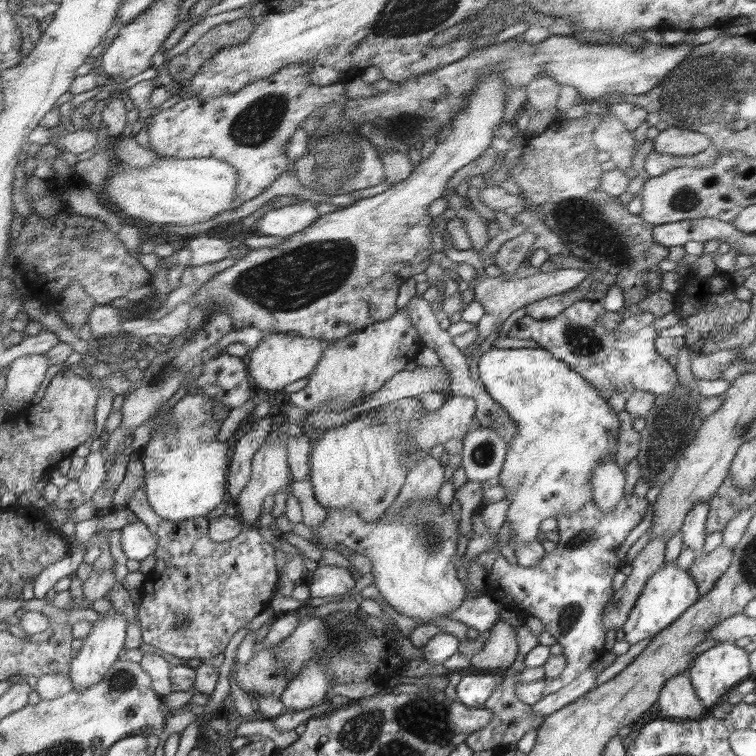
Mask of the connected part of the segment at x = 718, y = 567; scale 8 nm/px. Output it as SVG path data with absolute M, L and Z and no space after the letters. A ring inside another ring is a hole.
M724 543L719 544L714 550L696 556L693 564L687 570L692 579L696 580L702 595L708 594L714 583L720 580L720 575L728 570L732 562L733 549Z

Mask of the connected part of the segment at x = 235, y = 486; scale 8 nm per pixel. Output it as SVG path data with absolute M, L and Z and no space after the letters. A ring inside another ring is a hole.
M274 415L258 420L250 433L243 435L232 450L231 472L228 477L228 496L236 502L251 480L251 462L256 451L262 446L267 434L274 428Z

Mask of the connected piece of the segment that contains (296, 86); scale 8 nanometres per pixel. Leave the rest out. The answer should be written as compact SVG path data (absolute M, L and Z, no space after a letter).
M291 64L286 68L281 68L271 77L245 86L242 90L216 96L214 99L184 98L182 102L178 102L166 110L158 110L158 108L150 108L149 106L151 93L155 89L154 80L140 81L127 89L125 93L134 101L139 121L142 125L146 124L150 137L149 149L158 157L216 158L235 167L236 174L239 174L239 186L235 192L236 201L233 202L232 208L234 210L247 200L252 200L262 194L266 187L273 184L282 174L290 171L291 164L288 163L288 156L286 156L287 144L308 115L331 101L339 103L342 101L344 89L341 86L338 84L320 86L318 83L310 82L307 75L309 70L311 70L310 65Z

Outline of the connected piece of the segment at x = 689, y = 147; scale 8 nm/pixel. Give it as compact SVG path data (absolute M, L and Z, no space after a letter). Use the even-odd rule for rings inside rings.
M669 124L664 131L660 131L653 142L654 150L658 153L684 157L704 153L712 143L712 139L708 138L706 132Z

